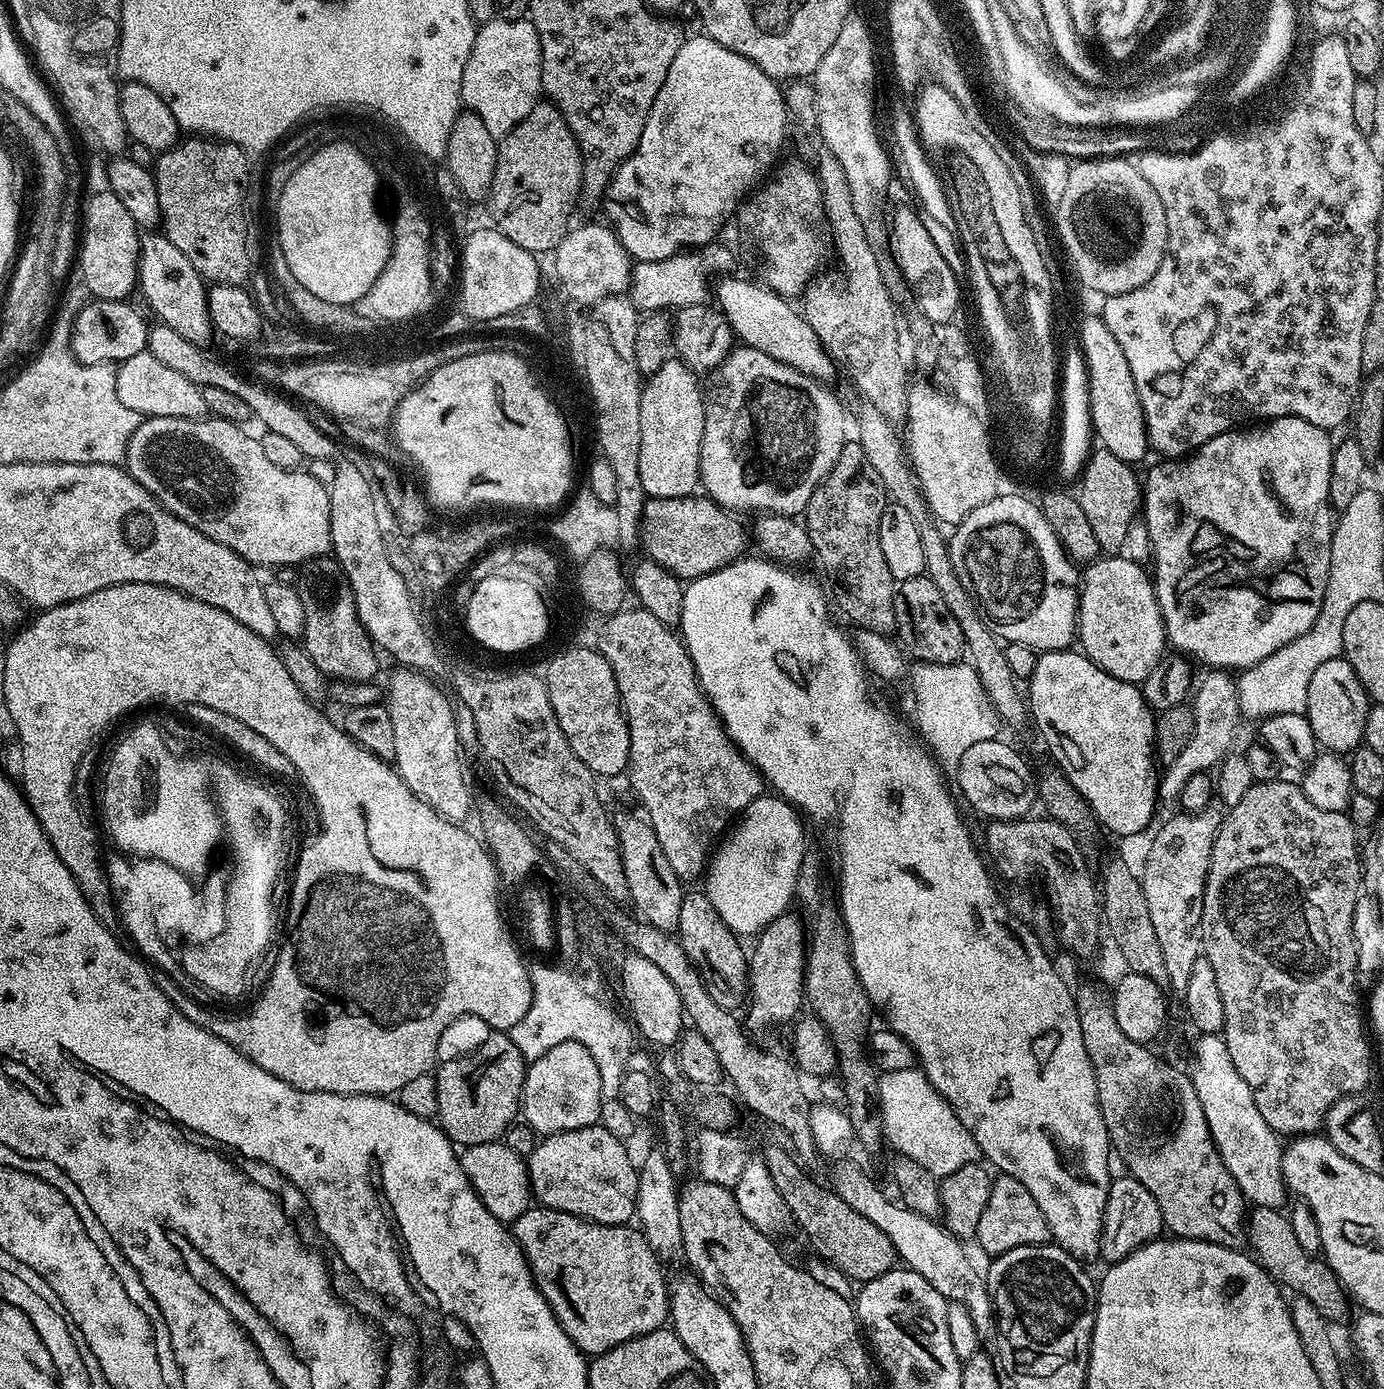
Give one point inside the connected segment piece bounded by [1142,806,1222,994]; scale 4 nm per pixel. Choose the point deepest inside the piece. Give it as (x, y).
(1175, 871)

